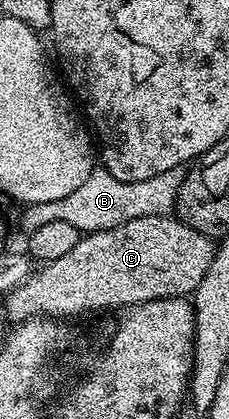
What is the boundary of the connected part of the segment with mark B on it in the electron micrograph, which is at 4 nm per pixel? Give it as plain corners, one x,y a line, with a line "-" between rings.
102,165
93,166
90,177
59,201
45,203
29,203
23,208
24,216
20,223
25,232
47,225
49,221
66,221
74,225
81,233
114,229
114,225
122,225
126,221
134,221
138,217
162,217
172,215
176,209
178,193
182,189
186,171
184,167
166,169
166,173
158,173
158,177
150,177
146,181
118,181

